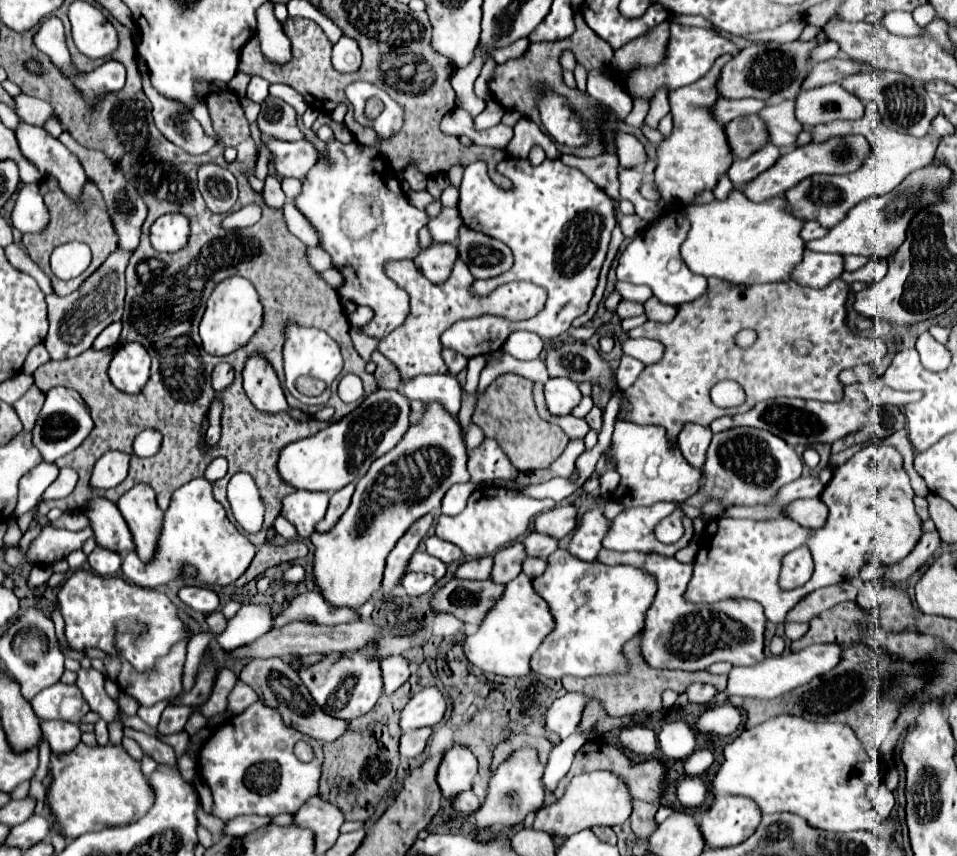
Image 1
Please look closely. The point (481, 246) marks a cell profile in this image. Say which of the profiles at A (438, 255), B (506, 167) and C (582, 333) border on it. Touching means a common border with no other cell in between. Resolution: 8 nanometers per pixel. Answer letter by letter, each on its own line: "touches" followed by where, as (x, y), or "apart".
A: touches (457, 251)
B: touches (497, 239)
C: apart

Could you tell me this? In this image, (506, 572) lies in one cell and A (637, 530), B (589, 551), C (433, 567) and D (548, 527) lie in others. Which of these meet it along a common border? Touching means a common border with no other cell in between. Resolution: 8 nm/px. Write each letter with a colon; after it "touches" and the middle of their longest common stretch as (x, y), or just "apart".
A: apart
B: apart
C: apart
D: apart

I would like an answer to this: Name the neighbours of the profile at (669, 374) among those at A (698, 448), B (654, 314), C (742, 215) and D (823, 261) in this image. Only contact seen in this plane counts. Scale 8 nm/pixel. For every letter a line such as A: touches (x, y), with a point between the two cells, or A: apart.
A: touches (690, 423)
B: touches (665, 322)
C: touches (746, 284)
D: touches (810, 285)

